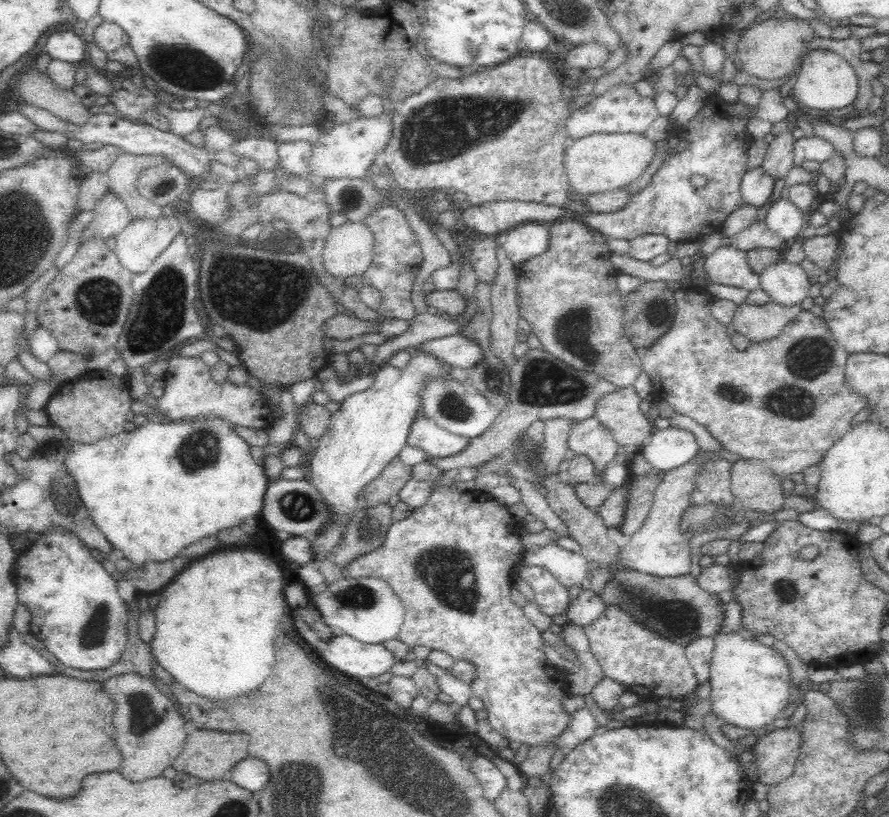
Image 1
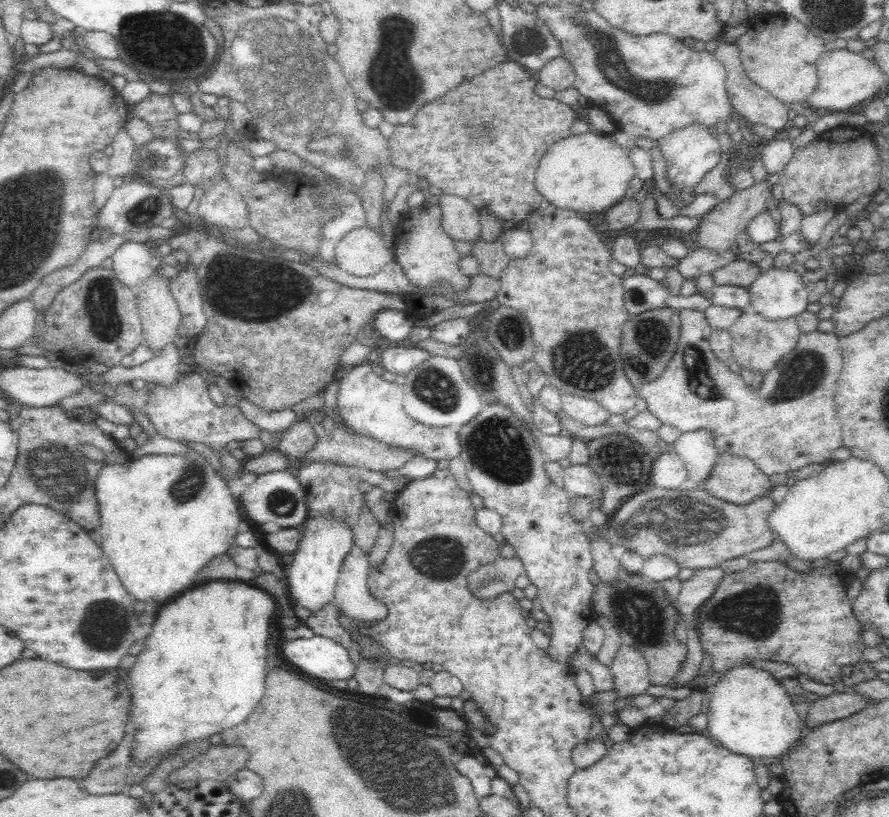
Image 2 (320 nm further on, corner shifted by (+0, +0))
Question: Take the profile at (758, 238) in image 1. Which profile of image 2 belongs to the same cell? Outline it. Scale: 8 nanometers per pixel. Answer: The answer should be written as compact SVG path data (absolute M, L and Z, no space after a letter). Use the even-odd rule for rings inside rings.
M702 248L691 249L688 255L678 260L674 269L676 269L677 274L684 277L684 280L696 279L697 276L702 276L702 274L712 274L718 268L736 260L737 257L731 251L724 252L724 254L715 254Z

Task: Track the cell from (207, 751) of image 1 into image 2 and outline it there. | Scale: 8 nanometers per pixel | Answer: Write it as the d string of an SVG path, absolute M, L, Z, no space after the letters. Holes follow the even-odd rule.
M211 745L204 753L173 770L168 779L172 785L202 779L226 782L236 771L244 769L250 759L242 746Z

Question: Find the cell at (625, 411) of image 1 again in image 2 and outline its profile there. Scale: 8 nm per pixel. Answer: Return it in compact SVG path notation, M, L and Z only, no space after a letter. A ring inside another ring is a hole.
M561 393L561 412L583 425L602 425L609 417L608 411L594 400Z

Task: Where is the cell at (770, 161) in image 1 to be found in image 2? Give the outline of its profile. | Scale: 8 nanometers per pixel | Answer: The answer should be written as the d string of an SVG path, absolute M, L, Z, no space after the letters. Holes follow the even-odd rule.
M766 181L754 183L751 187L736 191L727 199L719 201L708 214L705 214L696 228L698 238L698 249L708 250L715 254L730 252L734 244L737 244L737 236L745 232L746 226L754 216L765 211L767 205L772 201L770 196L771 186Z

